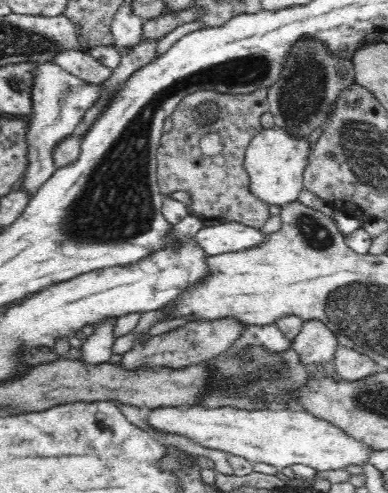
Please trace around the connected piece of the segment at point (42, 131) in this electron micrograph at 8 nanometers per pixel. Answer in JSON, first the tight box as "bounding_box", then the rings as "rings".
{"bounding_box":[20,62,105,199],"rings":[[[40,62],[35,72],[35,87],[33,87],[33,117],[25,139],[28,150],[28,165],[23,173],[20,189],[27,192],[31,199],[40,187],[57,171],[53,160],[53,149],[57,144],[74,134],[76,126],[89,108],[100,99],[105,89],[104,81],[93,84],[65,71],[61,66],[49,62]]]}

